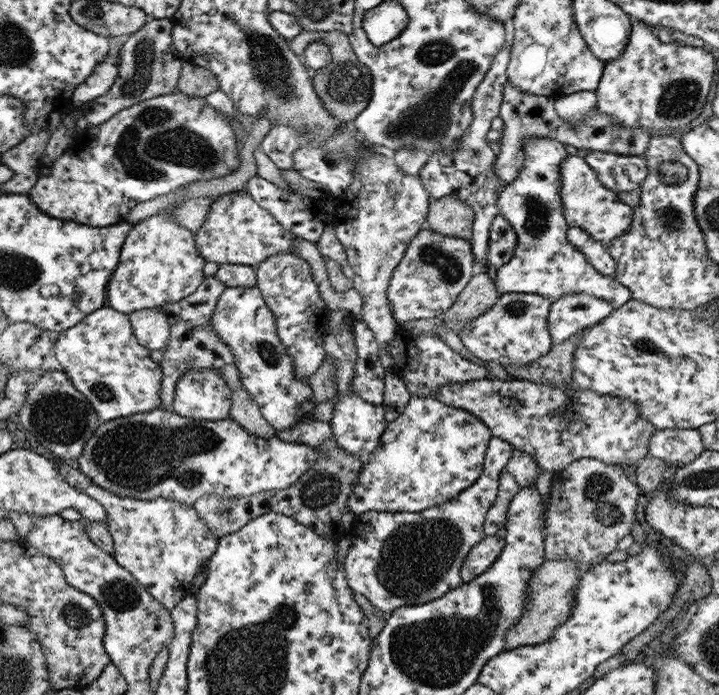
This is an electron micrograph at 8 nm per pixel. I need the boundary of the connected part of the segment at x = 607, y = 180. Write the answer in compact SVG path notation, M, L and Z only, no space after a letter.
M589 151L585 161L601 184L617 195L639 189L648 175L648 164L642 155L622 156L614 152Z

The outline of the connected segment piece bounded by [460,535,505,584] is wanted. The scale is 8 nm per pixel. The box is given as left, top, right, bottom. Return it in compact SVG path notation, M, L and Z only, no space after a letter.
M497 535L485 536L468 552L460 571L464 584L474 580L480 573L486 572L496 562L504 548L505 539Z

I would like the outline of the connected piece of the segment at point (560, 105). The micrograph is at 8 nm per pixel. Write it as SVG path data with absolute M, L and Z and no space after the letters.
M582 91L555 99L556 112L570 124L582 122L594 108L597 108L597 96L594 91Z

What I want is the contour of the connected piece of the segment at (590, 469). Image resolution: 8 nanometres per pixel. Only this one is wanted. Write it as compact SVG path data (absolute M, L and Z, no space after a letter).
M584 458L556 472L546 508L546 560L574 560L584 567L606 561L606 556L618 549L620 540L630 535L639 495L631 471L621 465Z

